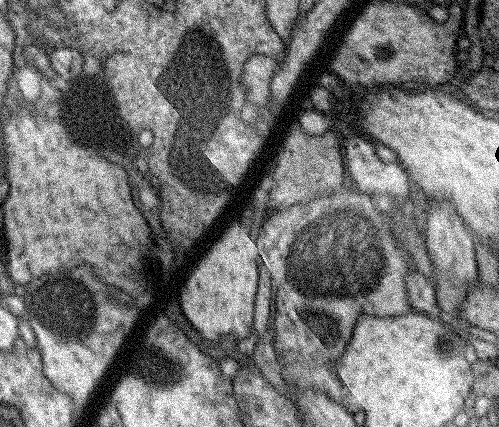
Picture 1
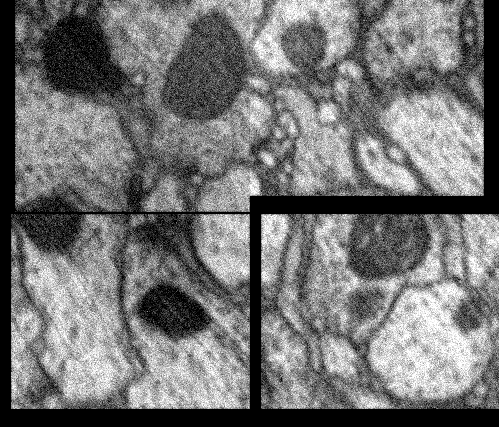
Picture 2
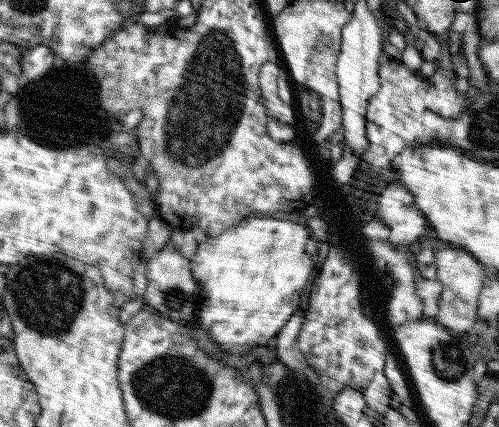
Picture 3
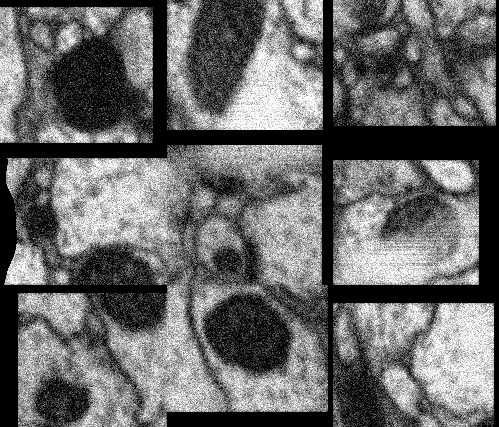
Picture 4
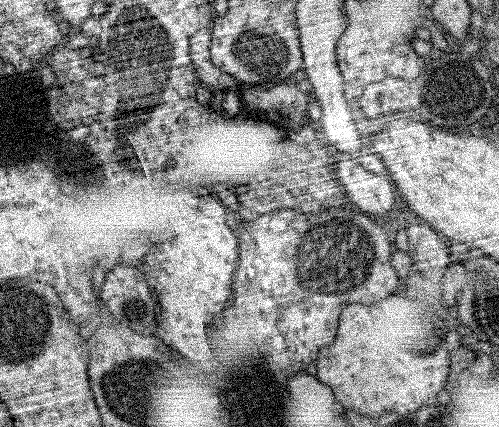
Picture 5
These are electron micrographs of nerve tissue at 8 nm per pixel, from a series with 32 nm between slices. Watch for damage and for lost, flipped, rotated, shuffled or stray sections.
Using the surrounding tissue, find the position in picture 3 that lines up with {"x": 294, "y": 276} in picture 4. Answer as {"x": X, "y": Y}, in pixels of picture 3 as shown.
{"x": 244, "y": 313}

